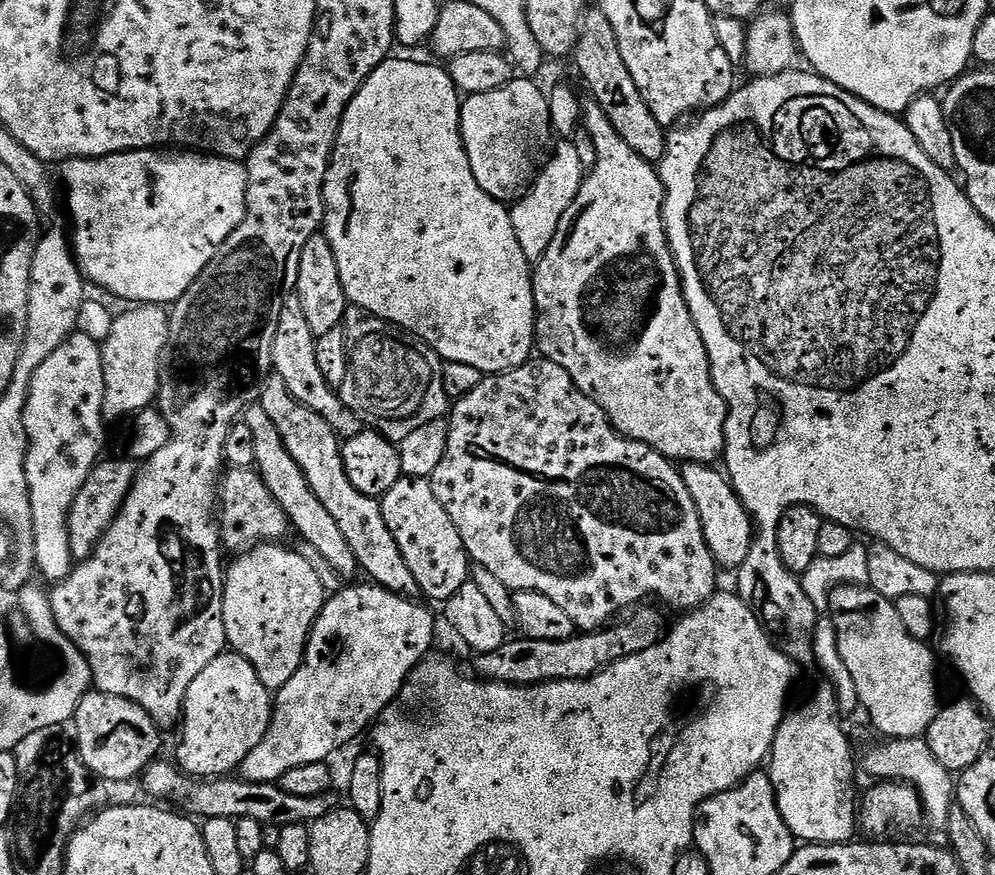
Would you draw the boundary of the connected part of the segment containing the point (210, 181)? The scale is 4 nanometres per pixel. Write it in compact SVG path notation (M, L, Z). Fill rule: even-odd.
M137 150L134 152L115 152L109 156L80 156L76 160L63 161L64 168L64 188L62 184L62 192L68 195L68 212L72 215L72 224L76 229L73 230L72 236L70 232L70 247L75 255L77 264L80 265L81 273L85 281L97 284L100 288L105 288L112 296L117 296L120 300L132 300L133 305L154 304L157 306L171 306L182 298L182 294L186 294L186 290L190 290L190 286L198 278L198 274L202 274L202 270L206 270L206 266L214 258L216 251L222 246L222 242L226 242L226 238L230 238L230 234L234 234L234 230L238 230L238 226L244 221L244 211L246 210L246 186L248 185L248 170L241 161L228 160L224 156L213 156L211 154L201 154L196 150Z

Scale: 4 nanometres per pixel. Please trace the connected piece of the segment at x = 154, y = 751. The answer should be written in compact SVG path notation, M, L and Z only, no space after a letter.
M89 690L78 706L74 727L75 751L84 765L104 782L132 780L135 776L137 779L161 755L162 729L150 718L150 714L146 714L146 710L142 710L142 706L114 694Z

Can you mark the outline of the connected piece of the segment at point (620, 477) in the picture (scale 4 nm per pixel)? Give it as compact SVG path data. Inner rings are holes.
M532 358L527 364L512 368L508 372L485 375L484 381L476 389L470 390L470 394L466 394L461 400L455 401L450 408L446 454L442 454L442 462L438 462L438 470L434 470L430 479L434 498L442 502L446 514L450 514L450 522L454 522L454 526L458 526L458 534L462 534L469 561L473 565L490 570L490 574L499 578L513 593L546 594L550 602L555 602L561 610L570 614L577 629L603 628L613 619L614 614L649 598L655 598L661 605L673 604L676 608L684 608L680 610L700 608L718 591L718 567L707 548L698 510L677 465L650 446L620 435L608 420L608 415L589 396L582 394L578 386L574 386L570 374L566 374L562 366L549 360Z

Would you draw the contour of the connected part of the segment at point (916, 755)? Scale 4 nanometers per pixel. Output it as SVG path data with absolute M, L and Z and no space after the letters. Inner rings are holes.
M916 737L906 740L886 740L870 749L862 760L863 770L880 782L899 782L916 789L923 804L924 821L927 827L938 832L945 831L950 810L955 801L956 780L931 753L927 739Z

